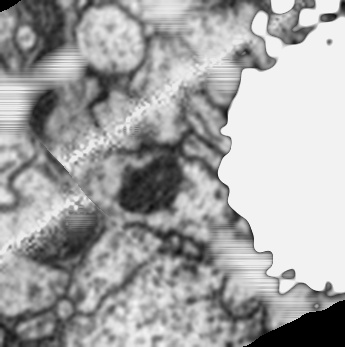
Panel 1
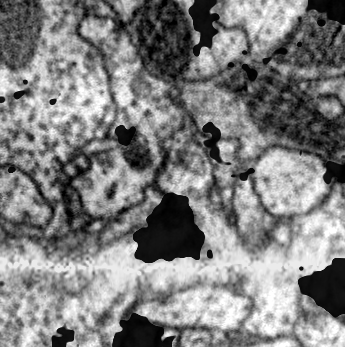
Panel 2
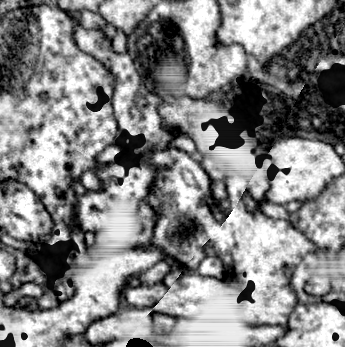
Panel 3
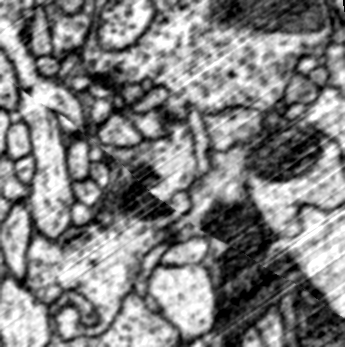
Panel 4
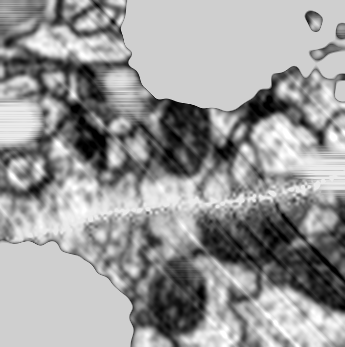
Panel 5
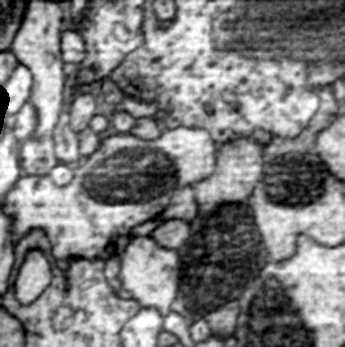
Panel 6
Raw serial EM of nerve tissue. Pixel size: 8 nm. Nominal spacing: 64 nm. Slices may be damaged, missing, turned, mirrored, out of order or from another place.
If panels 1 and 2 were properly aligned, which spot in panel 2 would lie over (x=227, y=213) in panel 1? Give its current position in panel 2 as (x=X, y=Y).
(x=86, y=206)

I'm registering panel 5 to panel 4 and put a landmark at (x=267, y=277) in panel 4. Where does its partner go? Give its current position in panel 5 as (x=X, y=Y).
(x=273, y=231)

